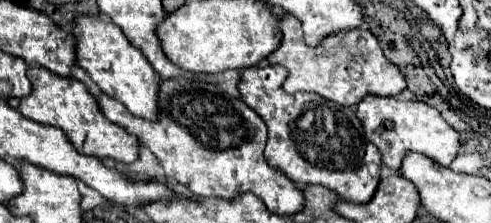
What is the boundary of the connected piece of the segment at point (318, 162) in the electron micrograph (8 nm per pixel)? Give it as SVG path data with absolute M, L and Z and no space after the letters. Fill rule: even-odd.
M254 65L242 69L240 99L252 107L268 127L264 157L296 185L322 185L352 203L368 203L380 181L380 151L366 141L356 107L330 103L314 93L300 97L282 91L288 71L282 65Z

